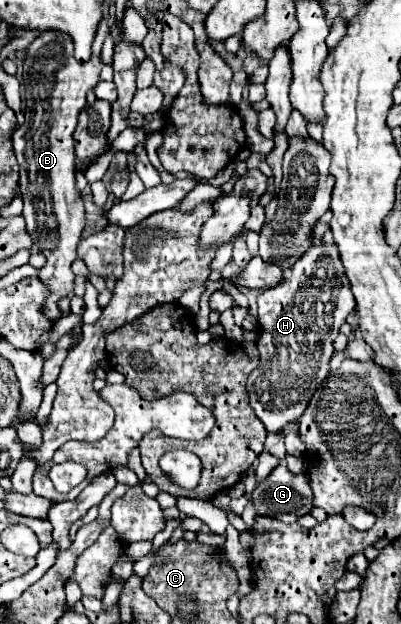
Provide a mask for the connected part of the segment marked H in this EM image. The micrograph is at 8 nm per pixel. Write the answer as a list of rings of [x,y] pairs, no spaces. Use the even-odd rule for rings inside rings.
[[[316,243],[306,251],[306,255],[296,261],[296,265],[284,271],[284,281],[266,289],[258,295],[258,341],[256,347],[260,351],[258,371],[250,373],[246,381],[246,393],[250,397],[250,405],[256,417],[264,423],[268,433],[280,433],[288,423],[300,419],[304,409],[308,407],[310,397],[316,387],[330,373],[330,359],[334,353],[334,341],[328,341],[332,333],[338,333],[346,317],[354,311],[354,297],[350,293],[350,285],[344,275],[344,267],[338,255],[336,245]]]

